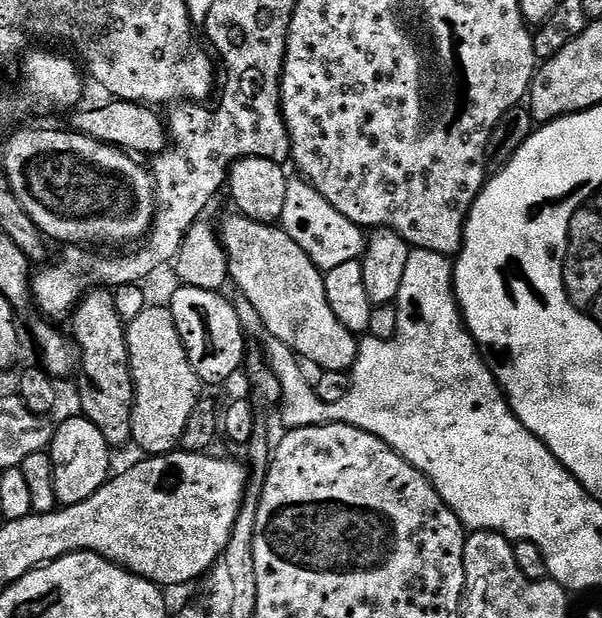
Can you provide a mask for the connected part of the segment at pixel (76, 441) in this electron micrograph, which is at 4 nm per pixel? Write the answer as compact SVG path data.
M75 416L68 417L61 425L55 426L50 446L54 463L54 495L57 506L60 507L90 499L90 495L94 495L94 491L105 485L113 472L113 450L102 435L102 431L98 431L98 427L94 427L94 423L90 423L88 417Z

